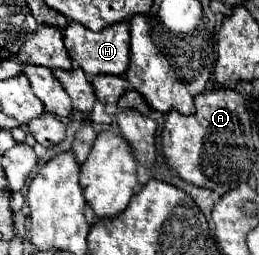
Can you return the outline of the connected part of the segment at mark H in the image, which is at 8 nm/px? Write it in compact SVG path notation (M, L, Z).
M126 21L114 23L104 27L102 31L90 31L80 23L70 23L64 29L64 45L68 49L68 55L76 67L86 71L86 75L124 75L128 69L128 55L130 55L130 25Z

